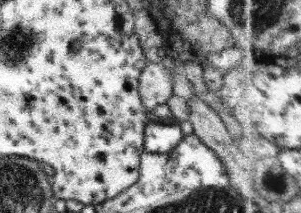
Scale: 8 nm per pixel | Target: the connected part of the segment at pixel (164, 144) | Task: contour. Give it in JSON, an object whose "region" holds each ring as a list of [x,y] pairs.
{"region":[[[148,121],[143,131],[144,150],[147,153],[162,154],[171,151],[184,137],[177,122]]]}

